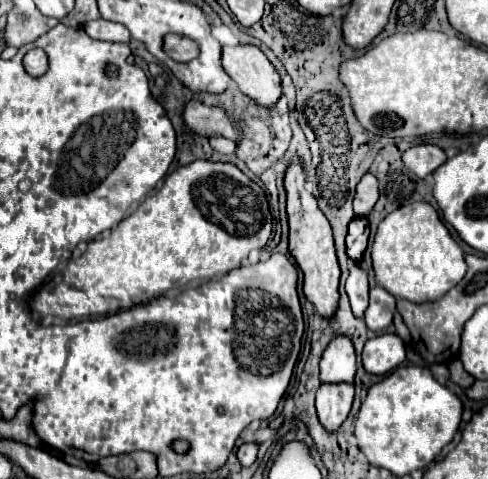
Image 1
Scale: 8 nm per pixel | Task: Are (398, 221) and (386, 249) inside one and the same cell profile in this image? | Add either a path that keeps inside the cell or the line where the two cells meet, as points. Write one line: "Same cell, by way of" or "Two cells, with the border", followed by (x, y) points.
Same cell, by way of (388, 225)

